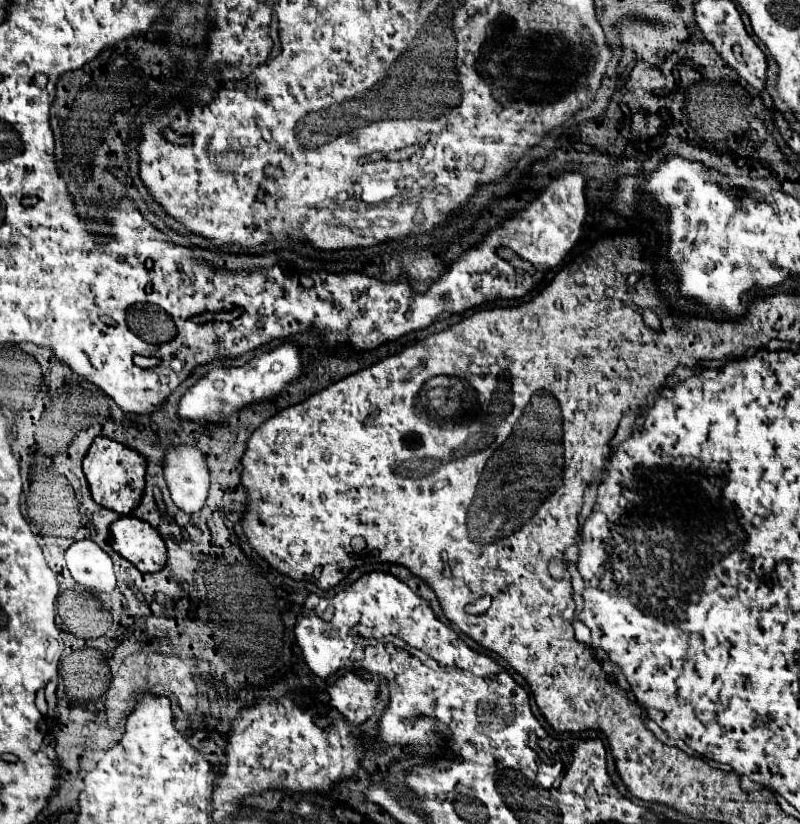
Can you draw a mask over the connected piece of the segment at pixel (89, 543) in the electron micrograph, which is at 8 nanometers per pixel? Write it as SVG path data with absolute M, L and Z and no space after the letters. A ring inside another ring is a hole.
M90 538L73 542L65 550L65 562L71 576L87 590L111 592L115 588L113 562L109 554Z

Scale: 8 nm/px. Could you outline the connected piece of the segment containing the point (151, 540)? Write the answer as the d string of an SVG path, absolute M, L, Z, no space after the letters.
M123 516L111 524L109 544L141 572L159 572L167 564L167 548L161 534L135 516Z

